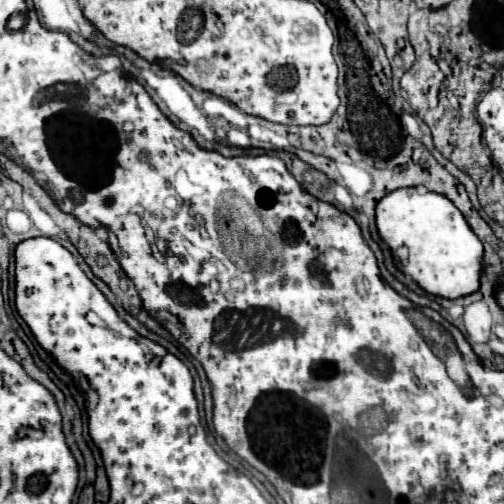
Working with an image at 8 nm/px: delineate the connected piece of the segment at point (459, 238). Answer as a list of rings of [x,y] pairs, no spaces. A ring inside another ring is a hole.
[[[423,187],[391,191],[375,207],[375,225],[389,249],[403,245],[409,249],[409,261],[401,271],[423,291],[457,299],[479,289],[483,245],[467,225],[463,213],[445,195],[425,191]]]

